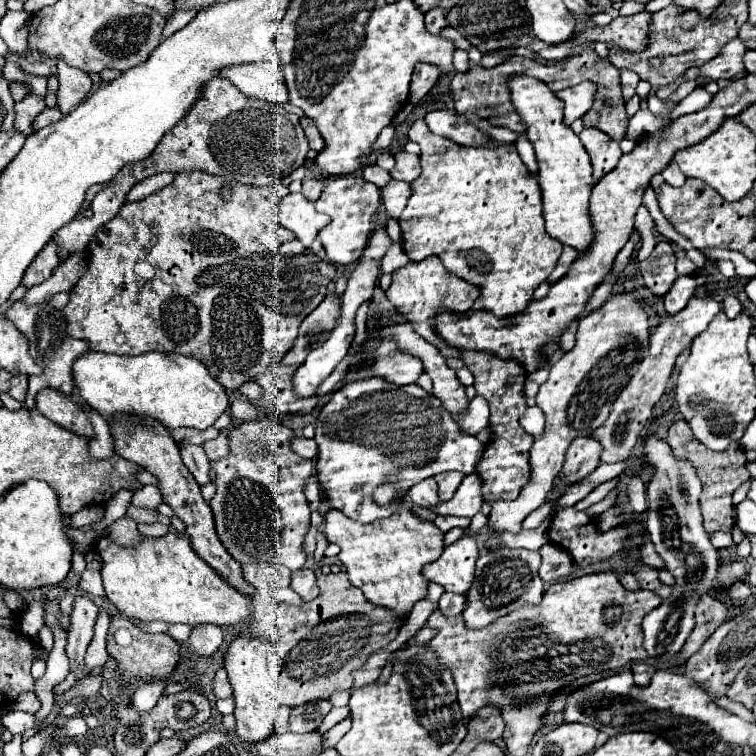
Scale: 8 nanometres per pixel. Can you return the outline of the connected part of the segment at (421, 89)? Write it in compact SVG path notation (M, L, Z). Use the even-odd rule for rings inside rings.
M418 63L416 69L414 69L414 73L412 73L412 83L410 83L410 97L408 97L408 101L410 101L412 105L416 105L418 101L422 101L422 99L430 93L430 89L436 85L438 77L440 77L438 67L428 65L428 63Z

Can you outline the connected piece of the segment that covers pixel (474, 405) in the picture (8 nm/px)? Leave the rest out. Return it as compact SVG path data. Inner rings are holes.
M476 395L470 403L470 409L466 411L468 415L458 415L458 423L466 433L478 433L480 429L484 429L488 425L488 417L490 417L490 409L488 409L488 401L480 395Z

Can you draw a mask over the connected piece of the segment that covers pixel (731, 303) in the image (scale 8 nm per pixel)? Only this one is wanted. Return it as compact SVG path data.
M728 295L728 297L724 299L724 313L726 313L726 317L728 317L728 319L732 319L732 317L736 317L740 311L742 311L740 301L738 301L736 297Z

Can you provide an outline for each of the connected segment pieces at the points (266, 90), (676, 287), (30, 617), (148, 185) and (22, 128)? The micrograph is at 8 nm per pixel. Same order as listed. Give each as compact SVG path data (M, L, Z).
M250 63L250 65L234 65L224 69L220 77L230 79L238 85L244 95L260 97L274 105L288 103L288 89L284 85L284 75L278 67L268 67L268 63Z
M692 275L678 277L678 279L674 281L674 285L672 285L672 289L664 295L666 313L674 315L674 313L682 311L684 305L690 301L690 297L696 293L696 287L698 287L696 277L692 277Z
M34 601L34 603L30 603L28 605L28 609L26 609L26 613L24 613L24 617L22 617L22 633L26 635L26 637L34 637L34 635L38 635L38 631L40 631L40 627L44 625L44 621L42 621L42 603L40 601Z
M158 173L158 175L152 175L144 181L140 181L136 187L132 187L132 191L128 193L128 201L136 201L136 199L144 199L156 191L160 191L162 187L170 185L174 181L174 173Z
M30 95L30 97L24 97L20 103L14 105L14 113L16 113L16 119L14 119L14 129L24 133L26 137L30 137L34 131L32 131L32 121L36 119L36 115L40 115L44 111L46 103L42 97L38 95Z

